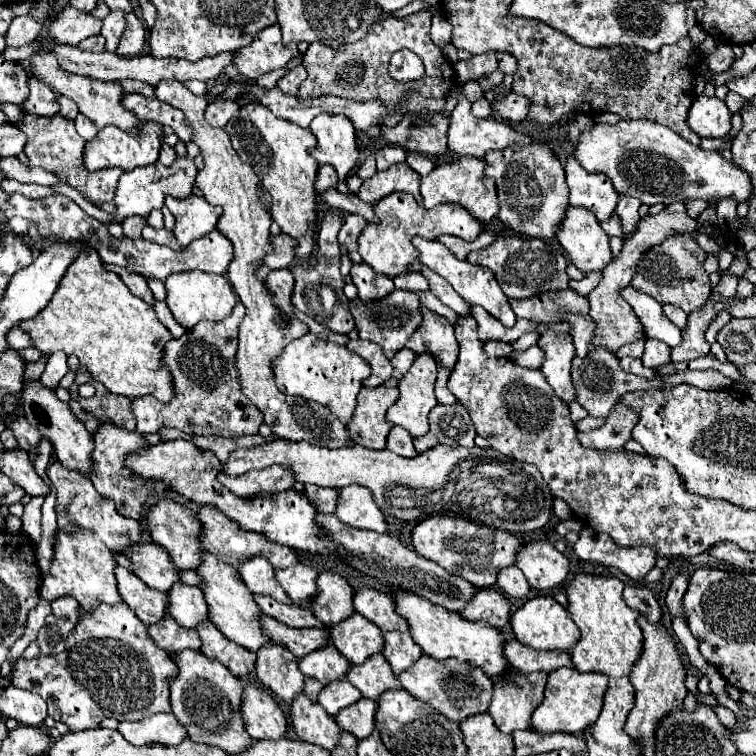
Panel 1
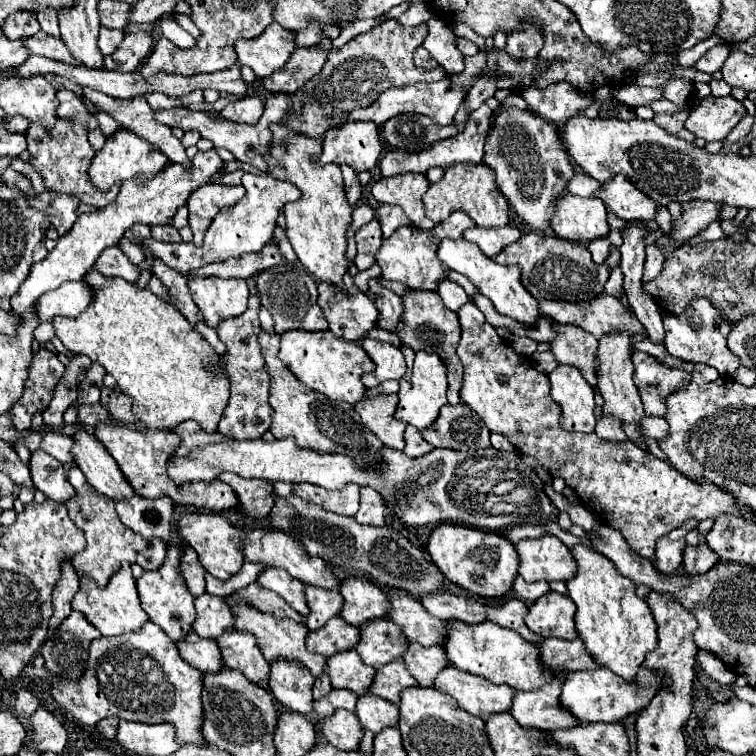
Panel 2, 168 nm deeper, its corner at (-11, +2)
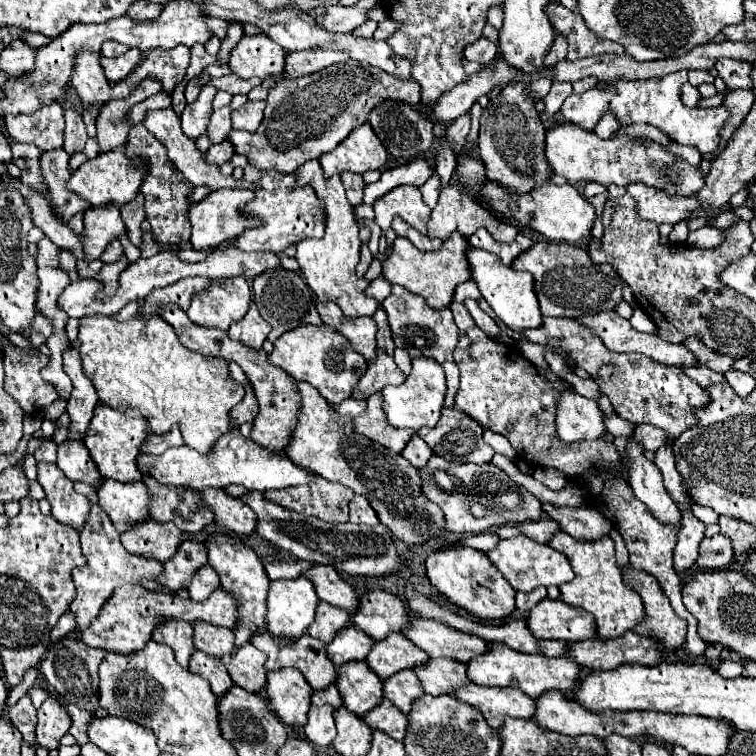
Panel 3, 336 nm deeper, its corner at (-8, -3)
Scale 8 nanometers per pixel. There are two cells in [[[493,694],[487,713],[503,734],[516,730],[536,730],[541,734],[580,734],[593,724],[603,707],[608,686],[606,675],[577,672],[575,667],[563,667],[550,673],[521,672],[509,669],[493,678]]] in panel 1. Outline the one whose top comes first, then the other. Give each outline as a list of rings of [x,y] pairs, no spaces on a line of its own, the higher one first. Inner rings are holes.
[[[563,667],[549,673],[543,702],[533,711],[530,729],[541,734],[580,734],[593,724],[603,707],[608,686],[606,675],[577,672],[575,667]]]
[[[509,669],[493,678],[493,694],[487,713],[493,718],[497,729],[510,735],[516,730],[530,729],[533,711],[543,702],[548,677],[549,673],[543,671],[528,673]]]

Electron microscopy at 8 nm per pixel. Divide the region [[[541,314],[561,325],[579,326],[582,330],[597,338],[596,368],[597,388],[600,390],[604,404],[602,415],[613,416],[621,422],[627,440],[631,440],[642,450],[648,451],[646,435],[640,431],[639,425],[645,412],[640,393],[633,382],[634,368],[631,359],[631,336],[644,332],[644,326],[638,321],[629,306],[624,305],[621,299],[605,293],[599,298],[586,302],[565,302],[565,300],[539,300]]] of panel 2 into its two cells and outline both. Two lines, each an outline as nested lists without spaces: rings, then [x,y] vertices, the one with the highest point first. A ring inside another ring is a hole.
[[[605,293],[599,298],[593,298],[586,302],[565,302],[565,300],[539,300],[541,314],[547,314],[549,318],[561,325],[579,326],[582,330],[592,334],[597,341],[600,338],[614,333],[629,333],[634,336],[644,332],[644,326],[638,321],[629,306],[624,305],[621,299],[614,298]]]
[[[614,333],[600,338],[596,349],[597,388],[604,401],[601,407],[602,415],[617,418],[621,422],[621,428],[625,432],[627,440],[631,440],[642,450],[648,451],[646,435],[639,428],[642,418],[645,418],[645,412],[640,393],[633,382],[631,336],[629,333]]]

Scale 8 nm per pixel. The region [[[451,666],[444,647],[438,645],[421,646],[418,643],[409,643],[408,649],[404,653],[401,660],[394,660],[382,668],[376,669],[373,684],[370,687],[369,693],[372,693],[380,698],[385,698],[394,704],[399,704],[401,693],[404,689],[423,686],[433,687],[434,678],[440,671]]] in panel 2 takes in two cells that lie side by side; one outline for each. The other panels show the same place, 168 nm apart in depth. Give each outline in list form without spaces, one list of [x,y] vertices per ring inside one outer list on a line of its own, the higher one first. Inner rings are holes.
[[[409,643],[403,662],[410,674],[419,682],[419,686],[423,687],[433,687],[436,675],[451,666],[444,647],[426,647],[418,643]]]
[[[403,659],[394,660],[382,668],[376,669],[369,693],[399,704],[404,689],[416,687],[419,682],[407,670]]]

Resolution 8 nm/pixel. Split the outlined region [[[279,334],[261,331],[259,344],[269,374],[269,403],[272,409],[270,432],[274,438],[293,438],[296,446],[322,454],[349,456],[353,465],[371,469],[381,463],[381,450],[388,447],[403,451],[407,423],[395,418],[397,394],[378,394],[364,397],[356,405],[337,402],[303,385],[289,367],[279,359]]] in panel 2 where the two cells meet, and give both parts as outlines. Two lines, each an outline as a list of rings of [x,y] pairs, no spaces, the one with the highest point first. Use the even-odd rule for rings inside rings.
[[[261,331],[259,344],[264,357],[265,369],[269,374],[269,403],[272,409],[270,432],[274,438],[293,438],[296,446],[322,454],[349,456],[353,465],[360,469],[371,469],[381,463],[381,450],[385,445],[360,420],[349,402],[337,402],[303,385],[289,367],[279,359],[279,334]]]
[[[395,393],[378,394],[364,397],[354,405],[354,410],[359,414],[361,422],[380,438],[385,447],[403,451],[407,423],[395,418],[397,402]]]

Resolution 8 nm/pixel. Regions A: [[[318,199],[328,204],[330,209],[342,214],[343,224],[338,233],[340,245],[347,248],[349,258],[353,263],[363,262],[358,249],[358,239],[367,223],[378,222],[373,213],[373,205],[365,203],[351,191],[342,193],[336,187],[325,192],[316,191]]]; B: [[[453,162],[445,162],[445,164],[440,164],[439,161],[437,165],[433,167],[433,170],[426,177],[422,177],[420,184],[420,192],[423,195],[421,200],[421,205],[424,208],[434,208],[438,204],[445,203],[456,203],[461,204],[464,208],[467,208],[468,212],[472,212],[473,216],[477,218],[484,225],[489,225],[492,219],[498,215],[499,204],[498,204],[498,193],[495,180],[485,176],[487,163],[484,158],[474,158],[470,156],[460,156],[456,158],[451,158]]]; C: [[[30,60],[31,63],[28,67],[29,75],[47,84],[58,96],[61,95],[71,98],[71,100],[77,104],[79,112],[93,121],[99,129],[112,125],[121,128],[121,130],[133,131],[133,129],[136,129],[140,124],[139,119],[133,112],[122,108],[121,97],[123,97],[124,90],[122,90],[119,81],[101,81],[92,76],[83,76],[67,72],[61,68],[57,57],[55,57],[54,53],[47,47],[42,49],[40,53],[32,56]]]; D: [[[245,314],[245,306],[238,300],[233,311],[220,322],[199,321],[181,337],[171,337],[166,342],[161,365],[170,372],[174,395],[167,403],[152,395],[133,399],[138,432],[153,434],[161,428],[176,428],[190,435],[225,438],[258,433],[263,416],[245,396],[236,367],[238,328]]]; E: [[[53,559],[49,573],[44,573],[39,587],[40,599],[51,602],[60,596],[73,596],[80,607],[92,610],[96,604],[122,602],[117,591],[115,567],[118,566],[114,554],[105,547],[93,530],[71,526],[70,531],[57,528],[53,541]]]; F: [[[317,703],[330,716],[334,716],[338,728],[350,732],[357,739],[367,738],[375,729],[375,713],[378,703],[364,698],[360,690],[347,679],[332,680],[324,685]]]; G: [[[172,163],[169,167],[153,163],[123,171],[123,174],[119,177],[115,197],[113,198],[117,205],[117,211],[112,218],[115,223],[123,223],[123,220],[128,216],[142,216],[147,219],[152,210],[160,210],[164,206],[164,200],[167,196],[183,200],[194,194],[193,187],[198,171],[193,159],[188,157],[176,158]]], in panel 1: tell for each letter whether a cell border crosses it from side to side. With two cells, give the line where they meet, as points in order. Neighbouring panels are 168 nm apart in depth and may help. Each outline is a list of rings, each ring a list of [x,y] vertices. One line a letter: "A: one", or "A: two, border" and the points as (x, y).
A: two, border (342, 214), (344, 212), (356, 213), (368, 222)
B: one
C: one
D: one
E: one
F: two, border (363, 697), (339, 709), (333, 715)
G: one

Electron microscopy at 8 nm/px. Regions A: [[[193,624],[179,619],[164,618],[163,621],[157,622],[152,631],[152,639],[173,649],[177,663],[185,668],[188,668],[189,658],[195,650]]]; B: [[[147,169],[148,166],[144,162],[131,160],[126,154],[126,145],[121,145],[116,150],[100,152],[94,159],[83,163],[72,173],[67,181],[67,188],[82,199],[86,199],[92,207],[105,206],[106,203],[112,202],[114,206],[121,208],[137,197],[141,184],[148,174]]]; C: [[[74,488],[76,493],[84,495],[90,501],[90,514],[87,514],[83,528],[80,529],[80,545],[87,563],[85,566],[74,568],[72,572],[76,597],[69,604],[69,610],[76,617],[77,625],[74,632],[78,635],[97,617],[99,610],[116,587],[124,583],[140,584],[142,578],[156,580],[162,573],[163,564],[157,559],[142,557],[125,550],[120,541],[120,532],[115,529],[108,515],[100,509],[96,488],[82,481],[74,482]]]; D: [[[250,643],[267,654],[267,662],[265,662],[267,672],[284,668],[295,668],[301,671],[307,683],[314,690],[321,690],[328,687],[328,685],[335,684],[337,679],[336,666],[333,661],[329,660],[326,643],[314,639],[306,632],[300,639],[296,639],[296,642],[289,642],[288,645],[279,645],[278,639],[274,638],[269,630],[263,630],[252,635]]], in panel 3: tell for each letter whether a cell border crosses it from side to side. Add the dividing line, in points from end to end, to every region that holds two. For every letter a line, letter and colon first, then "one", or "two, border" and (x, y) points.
A: one
B: one
C: one
D: one

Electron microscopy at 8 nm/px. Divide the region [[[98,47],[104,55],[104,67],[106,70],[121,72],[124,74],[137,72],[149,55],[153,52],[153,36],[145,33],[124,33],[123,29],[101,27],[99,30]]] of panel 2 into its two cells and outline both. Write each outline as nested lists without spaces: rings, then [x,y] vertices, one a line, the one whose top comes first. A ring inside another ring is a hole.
[[[101,27],[101,30],[99,30],[98,47],[102,55],[108,56],[114,53],[120,47],[124,37],[123,29]]]
[[[125,33],[124,40],[114,53],[104,56],[106,70],[124,74],[137,72],[153,52],[153,36],[145,33]]]

